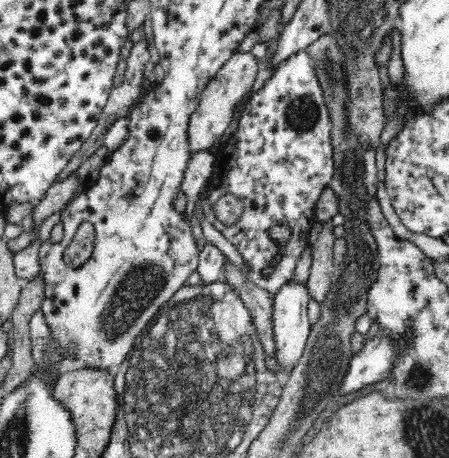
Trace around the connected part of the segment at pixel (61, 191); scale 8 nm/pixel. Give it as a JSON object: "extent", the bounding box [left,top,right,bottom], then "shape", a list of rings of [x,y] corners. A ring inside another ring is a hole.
{"extent":[33,171,78,225],"shape":[[[75,171],[68,173],[64,179],[58,179],[46,192],[44,199],[41,199],[33,208],[33,218],[36,225],[41,225],[43,221],[56,211],[64,209],[64,205],[72,199],[72,195],[78,189],[78,177]]]}

